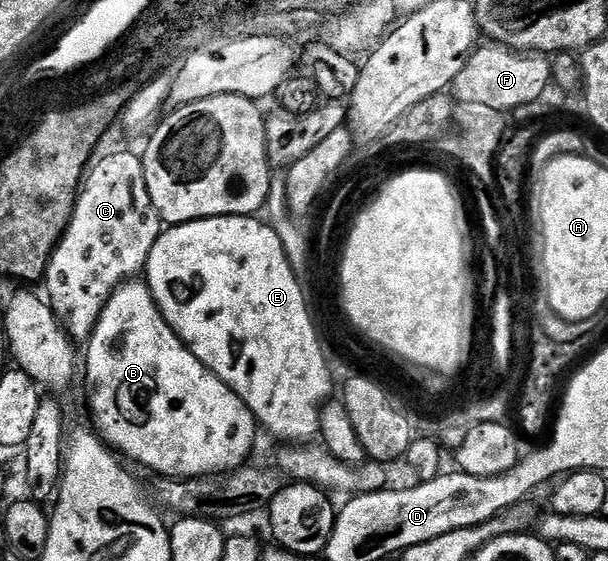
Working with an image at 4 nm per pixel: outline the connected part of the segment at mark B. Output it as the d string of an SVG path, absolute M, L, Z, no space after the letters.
M132 279L124 281L120 285L109 299L101 319L95 324L95 332L91 334L87 347L87 389L91 392L91 411L95 415L97 425L95 427L103 440L112 449L122 454L124 458L129 457L137 464L152 469L153 472L159 473L155 475L160 478L178 477L180 479L184 477L214 477L220 473L231 473L234 469L242 469L248 464L247 456L250 455L251 448L255 445L255 429L257 430L255 416L251 414L247 404L220 377L213 375L213 371L209 371L205 367L205 363L201 363L201 359L197 359L197 355L193 355L191 348L175 334L173 327L169 327L165 315L161 315L157 303L153 299L146 280Z

